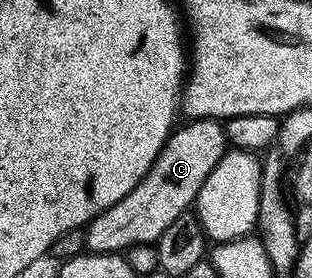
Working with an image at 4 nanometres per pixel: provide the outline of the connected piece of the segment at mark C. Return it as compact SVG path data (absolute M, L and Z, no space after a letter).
M192 119L189 125L173 128L160 154L137 185L131 186L116 203L88 222L83 230L89 253L118 253L136 245L156 243L174 219L193 208L210 171L229 148L224 125L216 119Z

